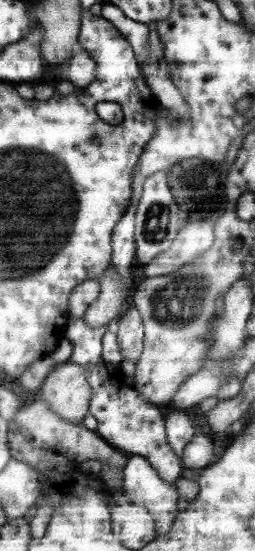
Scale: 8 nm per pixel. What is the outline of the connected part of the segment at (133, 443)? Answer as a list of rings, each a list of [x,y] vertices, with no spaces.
[[[104,362],[88,373],[89,384],[93,388],[89,413],[97,419],[95,431],[111,447],[147,459],[159,476],[170,485],[182,477],[181,458],[168,443],[163,406],[153,404],[136,388],[136,378],[124,375],[120,364]]]

